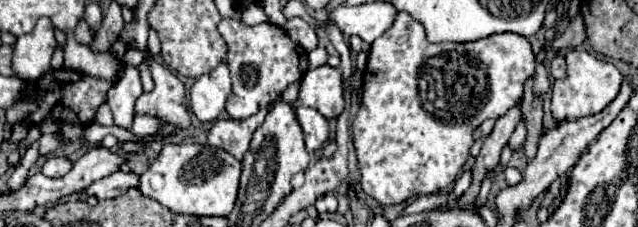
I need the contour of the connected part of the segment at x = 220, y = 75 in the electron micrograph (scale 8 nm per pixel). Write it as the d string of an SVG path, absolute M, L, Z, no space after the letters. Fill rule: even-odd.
M225 63L217 65L211 73L197 77L195 85L191 87L191 111L195 113L195 117L199 121L215 121L219 117L219 113L225 107L225 99L231 93L231 77L229 77L229 69Z

